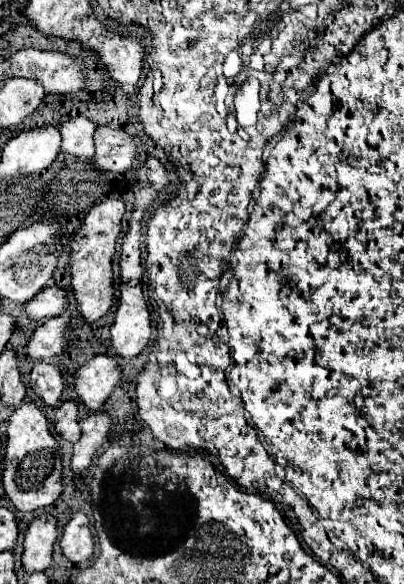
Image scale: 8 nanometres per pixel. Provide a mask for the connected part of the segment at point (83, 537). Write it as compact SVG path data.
M77 512L67 522L65 532L61 536L61 550L75 564L83 564L93 556L95 540L91 534L91 524L87 514Z

